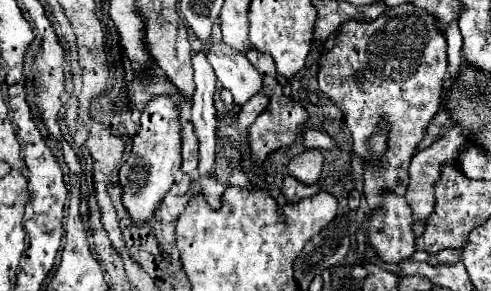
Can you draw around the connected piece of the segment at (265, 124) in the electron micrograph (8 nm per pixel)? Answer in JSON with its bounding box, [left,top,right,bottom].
[248,49,308,161]

